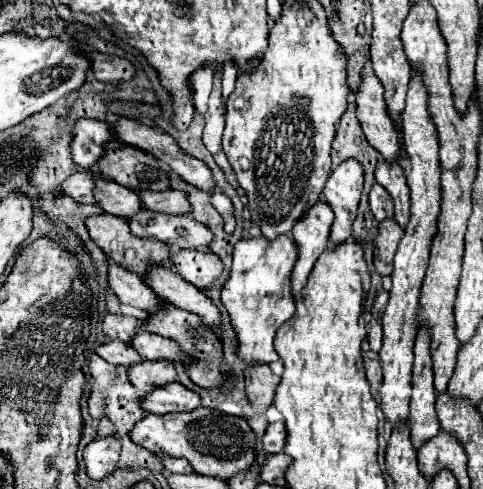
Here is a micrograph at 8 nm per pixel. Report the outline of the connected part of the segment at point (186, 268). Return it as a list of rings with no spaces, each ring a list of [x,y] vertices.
[[[179,249],[179,251],[171,251],[171,259],[177,273],[199,289],[211,285],[223,271],[221,259],[211,251]]]

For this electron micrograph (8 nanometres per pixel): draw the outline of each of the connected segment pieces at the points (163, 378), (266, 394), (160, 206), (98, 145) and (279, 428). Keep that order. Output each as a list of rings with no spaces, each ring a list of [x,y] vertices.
[[[141,361],[127,369],[129,381],[137,389],[139,395],[153,391],[153,387],[161,387],[165,383],[175,381],[175,367],[169,361]]]
[[[247,367],[245,369],[245,395],[247,401],[253,405],[255,413],[265,413],[277,389],[279,377],[269,367]]]
[[[137,191],[145,209],[165,215],[189,215],[189,201],[183,191]]]
[[[79,119],[73,127],[73,139],[71,139],[71,157],[73,161],[89,169],[93,163],[99,161],[103,155],[105,141],[115,139],[113,129],[105,121],[97,119]]]
[[[277,421],[277,423],[269,423],[263,435],[263,451],[265,453],[279,453],[285,447],[285,423]]]

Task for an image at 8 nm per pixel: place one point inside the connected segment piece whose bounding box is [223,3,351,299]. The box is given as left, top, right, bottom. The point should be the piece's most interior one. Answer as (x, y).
(281, 118)

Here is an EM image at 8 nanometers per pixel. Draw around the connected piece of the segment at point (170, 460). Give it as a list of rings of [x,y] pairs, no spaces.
[[[163,455],[163,465],[169,473],[193,473],[193,469],[189,467],[187,459],[175,459],[175,457],[167,457]]]

